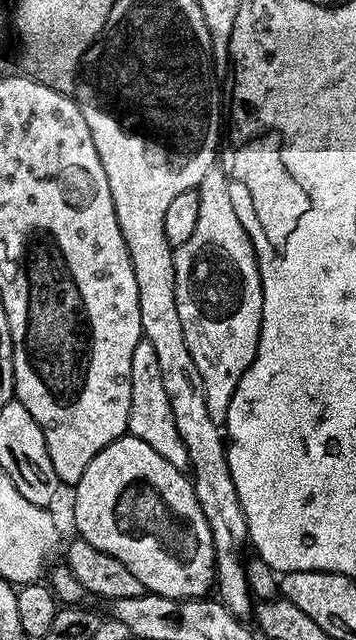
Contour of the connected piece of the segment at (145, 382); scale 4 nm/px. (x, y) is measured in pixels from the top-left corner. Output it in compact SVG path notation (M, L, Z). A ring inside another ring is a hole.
M142 341L133 348L133 364L129 368L131 377L131 403L129 404L129 433L137 440L145 440L157 456L165 456L169 464L178 470L186 471L189 463L185 444L177 432L177 424L173 420L173 408L169 408L169 396L165 396L165 384L161 381L161 368L157 364L157 352L153 352L153 344Z

